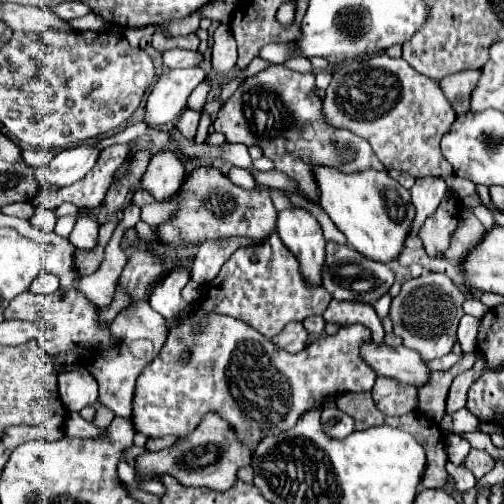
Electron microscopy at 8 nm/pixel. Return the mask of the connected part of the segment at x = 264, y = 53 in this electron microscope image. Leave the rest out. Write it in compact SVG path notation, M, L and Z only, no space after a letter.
M288 42L288 44L268 44L258 52L258 56L262 60L266 60L268 64L282 64L284 60L290 58L290 48L292 48L292 42Z

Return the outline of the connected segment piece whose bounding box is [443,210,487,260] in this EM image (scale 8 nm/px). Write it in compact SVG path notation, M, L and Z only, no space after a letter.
M471 210L462 212L451 238L450 248L443 257L446 259L463 259L482 240L486 232L486 228Z

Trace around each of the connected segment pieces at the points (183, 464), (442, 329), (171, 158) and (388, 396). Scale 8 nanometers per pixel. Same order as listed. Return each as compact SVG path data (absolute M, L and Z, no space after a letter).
M206 414L200 426L190 436L176 440L174 446L158 452L140 454L136 458L134 470L136 470L136 478L140 480L158 480L160 476L168 474L186 486L204 486L218 492L226 492L236 482L238 470L250 464L252 464L252 454L246 446L242 446L236 440L232 428L218 414Z
M424 272L420 278L404 282L400 294L392 300L390 318L394 324L394 334L402 338L406 348L418 350L424 360L442 358L456 344L456 328L464 316L462 302L462 290L446 274Z
M160 152L156 154L146 172L142 188L148 190L158 202L172 198L184 182L184 166L174 152Z
M390 378L376 380L372 388L374 404L386 414L386 416L404 416L412 410L416 410L418 404L418 390L414 386L400 384Z

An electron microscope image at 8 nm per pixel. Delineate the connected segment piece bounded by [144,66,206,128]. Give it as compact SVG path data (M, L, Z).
M200 66L164 70L148 96L144 122L154 128L172 124L180 112L186 110L186 102L192 90L204 80L206 72Z

